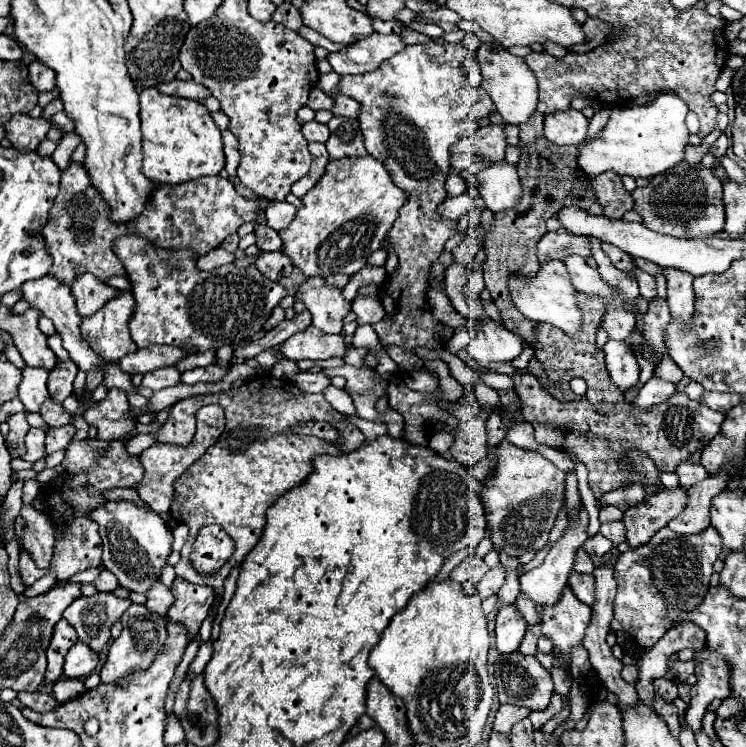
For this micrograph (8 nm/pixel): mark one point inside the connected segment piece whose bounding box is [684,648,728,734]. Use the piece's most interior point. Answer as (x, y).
(712, 683)

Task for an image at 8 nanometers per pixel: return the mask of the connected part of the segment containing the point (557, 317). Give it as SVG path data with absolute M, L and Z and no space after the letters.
M560 260L548 262L544 268L538 270L538 274L530 280L510 276L510 292L512 292L512 302L516 308L530 320L538 324L552 324L560 328L564 334L574 336L582 330L582 310L576 300L576 288L570 282L570 274L566 270L566 264Z

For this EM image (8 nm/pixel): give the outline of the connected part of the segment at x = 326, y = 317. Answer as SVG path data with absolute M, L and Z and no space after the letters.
M306 278L298 290L296 298L304 302L312 314L312 324L322 332L340 334L342 318L350 312L350 302L342 298L342 290L324 284L324 278Z

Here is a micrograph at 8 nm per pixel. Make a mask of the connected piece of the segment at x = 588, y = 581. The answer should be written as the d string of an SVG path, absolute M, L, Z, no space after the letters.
M572 572L572 578L570 578L570 588L572 592L576 594L576 598L588 606L594 604L594 576L592 574L578 574L578 572Z

